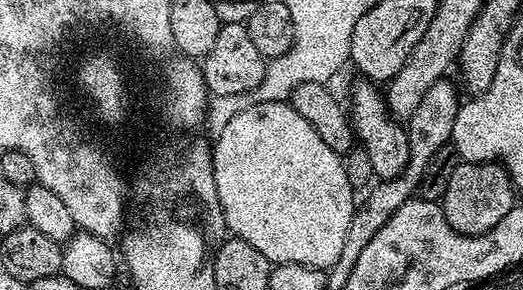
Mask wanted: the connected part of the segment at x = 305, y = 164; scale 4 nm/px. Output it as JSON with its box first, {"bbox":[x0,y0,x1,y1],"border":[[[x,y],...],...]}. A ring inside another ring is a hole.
{"bbox":[211,100,357,270],"border":[[[283,100],[262,102],[250,106],[250,110],[242,110],[242,114],[234,114],[234,118],[230,118],[230,122],[226,122],[226,130],[222,130],[222,134],[214,142],[211,154],[214,182],[222,206],[224,224],[232,231],[229,233],[235,239],[250,242],[250,246],[254,246],[254,250],[258,250],[272,264],[294,262],[295,264],[305,264],[311,268],[327,270],[334,262],[338,262],[338,254],[342,254],[342,246],[346,243],[346,230],[350,230],[350,218],[356,211],[357,201],[352,200],[354,189],[350,186],[350,178],[346,178],[343,159],[334,150],[330,150],[330,146],[326,146],[326,142],[322,142],[318,130],[314,130],[314,126],[310,126],[310,122],[306,122],[306,118],[302,118],[302,114],[298,114],[298,110],[294,110],[291,103]]]}

